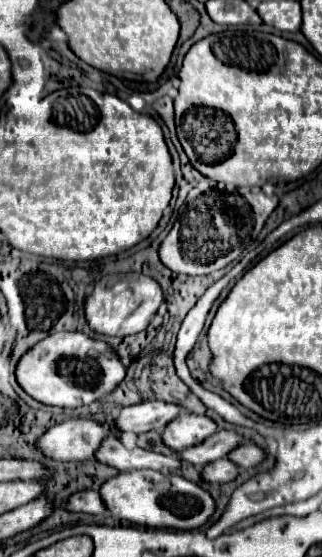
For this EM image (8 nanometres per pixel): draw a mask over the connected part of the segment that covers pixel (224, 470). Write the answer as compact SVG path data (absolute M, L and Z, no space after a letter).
M223 458L223 460L215 460L213 464L205 466L201 474L203 474L203 480L209 484L225 484L239 476L239 468L229 458Z

